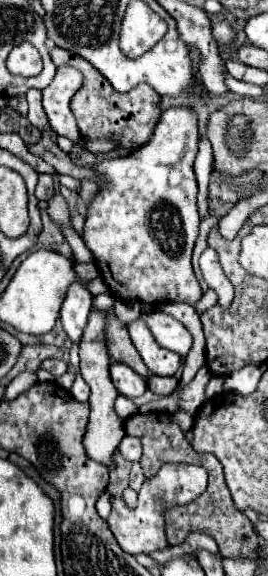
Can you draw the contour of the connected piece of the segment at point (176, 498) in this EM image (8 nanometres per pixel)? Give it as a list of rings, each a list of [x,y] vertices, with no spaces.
[[[165,463],[153,479],[147,479],[143,483],[143,489],[139,491],[139,503],[135,509],[127,507],[127,503],[121,497],[113,497],[113,511],[107,523],[123,551],[131,555],[149,555],[153,551],[163,551],[169,547],[165,537],[165,511],[169,507],[193,503],[205,491],[205,487],[207,475],[203,467],[191,463]]]

